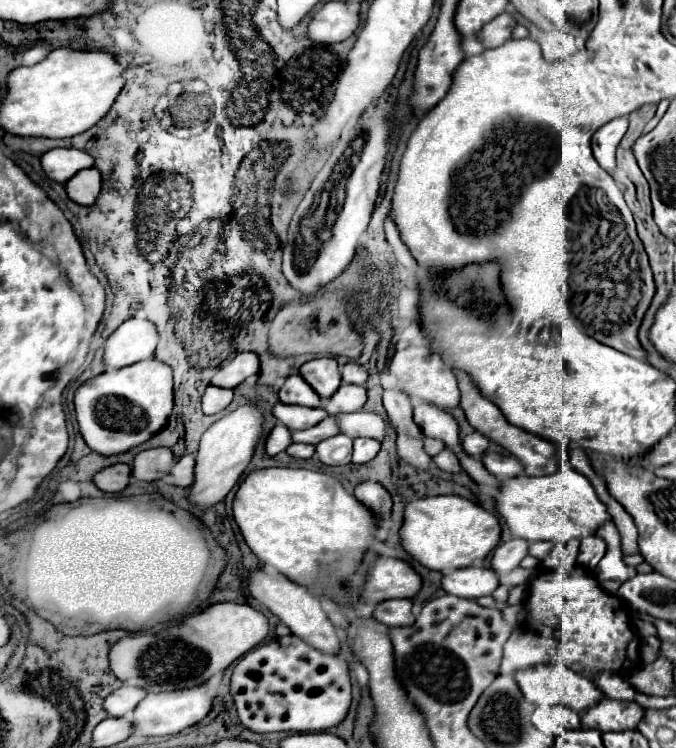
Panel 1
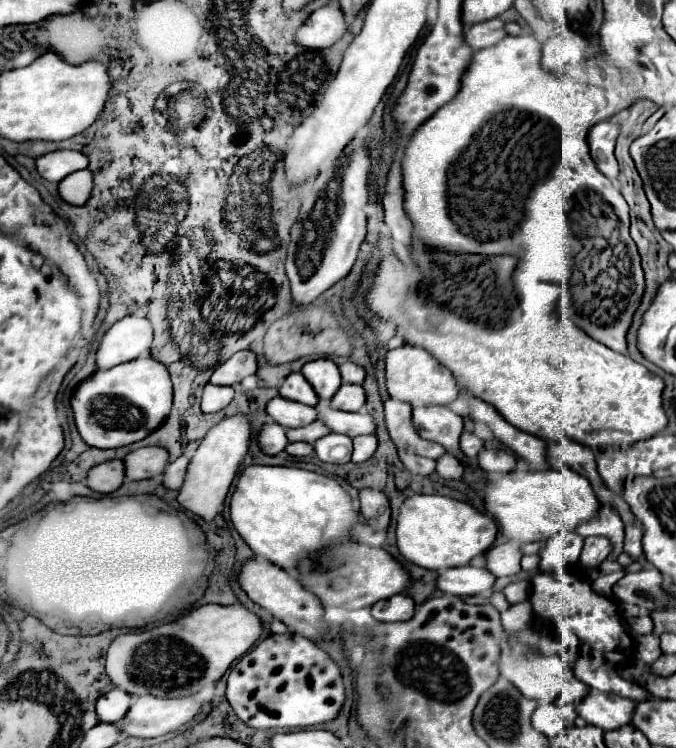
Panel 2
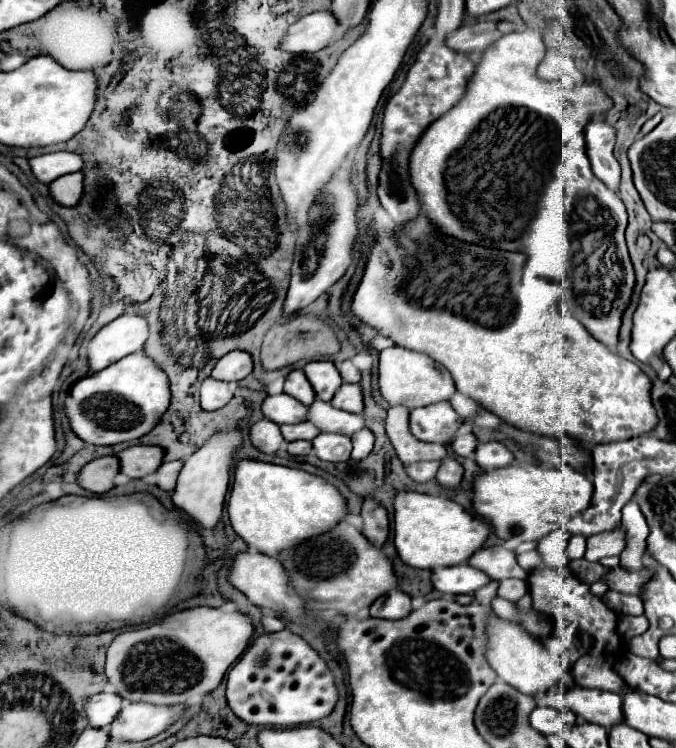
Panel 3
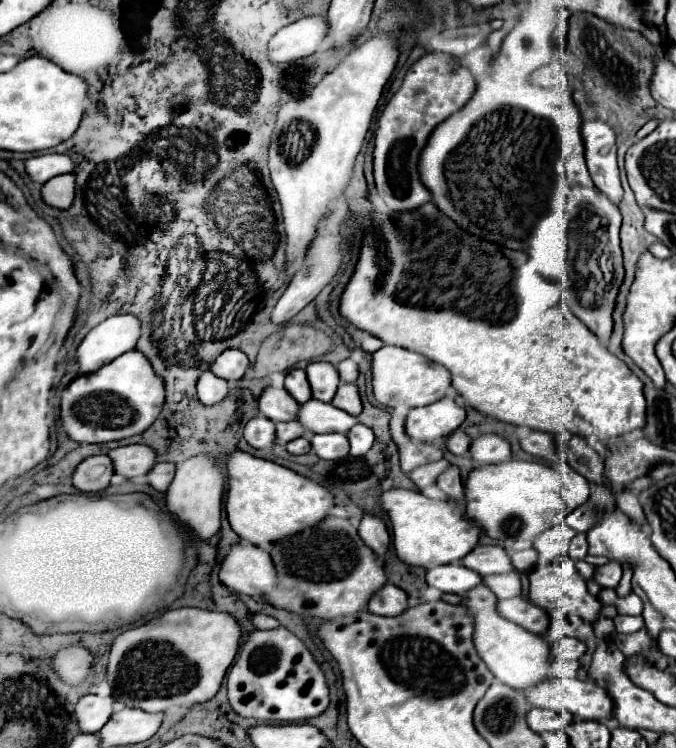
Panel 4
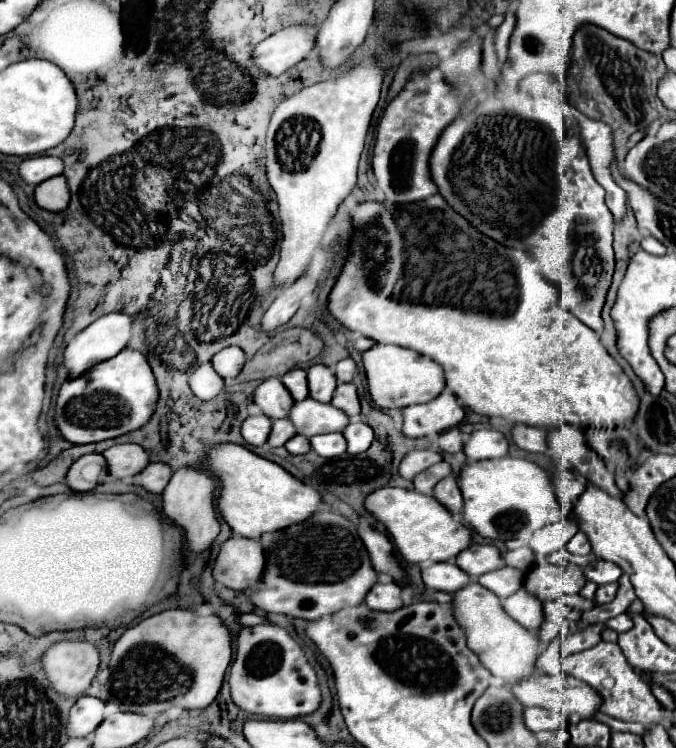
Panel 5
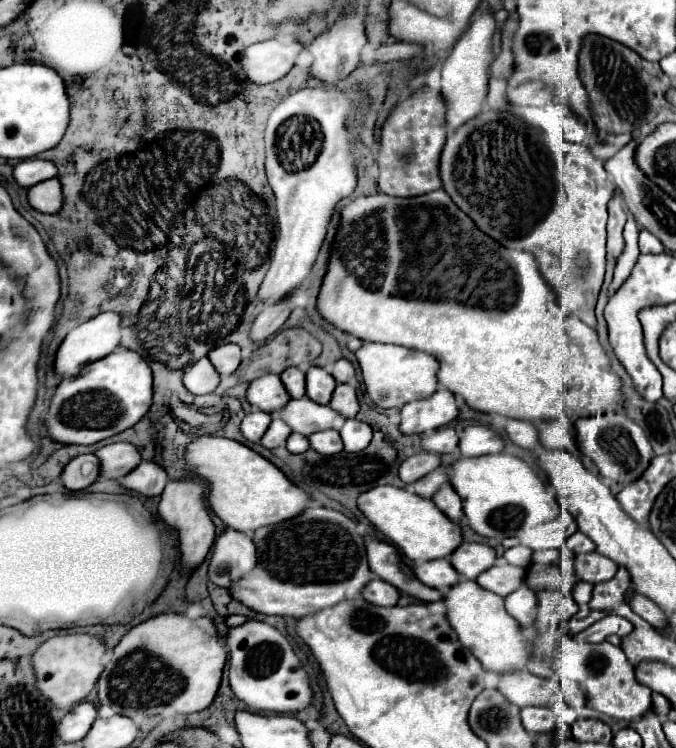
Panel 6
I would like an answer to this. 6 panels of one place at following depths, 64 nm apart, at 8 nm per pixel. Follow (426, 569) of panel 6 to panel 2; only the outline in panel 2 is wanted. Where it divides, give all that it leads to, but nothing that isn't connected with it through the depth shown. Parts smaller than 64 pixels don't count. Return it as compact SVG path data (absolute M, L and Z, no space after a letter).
M458 566L458 568L442 568L433 570L438 574L436 586L444 594L454 594L454 596L474 596L474 594L484 594L486 590L492 588L494 576L476 566Z

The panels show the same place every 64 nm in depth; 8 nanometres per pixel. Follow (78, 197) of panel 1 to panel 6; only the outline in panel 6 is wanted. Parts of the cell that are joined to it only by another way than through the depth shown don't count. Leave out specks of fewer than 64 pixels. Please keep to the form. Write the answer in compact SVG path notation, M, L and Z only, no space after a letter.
M50 178L28 188L28 204L38 212L56 214L62 206L62 186L58 178Z

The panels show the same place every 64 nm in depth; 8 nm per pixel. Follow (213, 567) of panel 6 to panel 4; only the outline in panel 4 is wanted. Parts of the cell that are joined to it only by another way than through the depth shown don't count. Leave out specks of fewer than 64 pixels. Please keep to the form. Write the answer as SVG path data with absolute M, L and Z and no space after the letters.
M232 544L222 560L218 578L224 586L238 594L262 598L272 592L276 570L270 554L254 544Z

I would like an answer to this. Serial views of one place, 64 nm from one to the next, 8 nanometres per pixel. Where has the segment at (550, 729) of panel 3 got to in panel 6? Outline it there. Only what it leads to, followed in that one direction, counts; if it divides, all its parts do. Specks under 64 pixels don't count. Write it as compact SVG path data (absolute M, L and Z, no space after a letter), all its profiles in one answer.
M520 708L520 720L528 732L552 732L558 718L550 708Z

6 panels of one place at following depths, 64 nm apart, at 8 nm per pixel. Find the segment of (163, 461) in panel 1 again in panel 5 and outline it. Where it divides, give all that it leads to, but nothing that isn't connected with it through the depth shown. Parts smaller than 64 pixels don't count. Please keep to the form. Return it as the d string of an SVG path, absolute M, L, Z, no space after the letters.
M114 444L102 454L108 464L108 474L114 478L132 478L150 462L146 450L138 444Z

